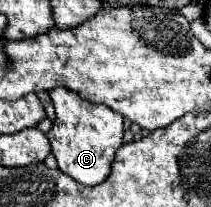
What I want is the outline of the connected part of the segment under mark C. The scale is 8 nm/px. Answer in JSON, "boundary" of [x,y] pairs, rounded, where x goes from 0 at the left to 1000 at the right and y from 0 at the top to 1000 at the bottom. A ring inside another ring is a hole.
{"boundary":[[[303,420],[237,430],[227,449],[265,527],[265,585],[227,633],[227,671],[275,778],[275,816],[389,894],[483,884],[521,836],[540,739],[578,700],[588,565],[493,507],[417,498]]]}

